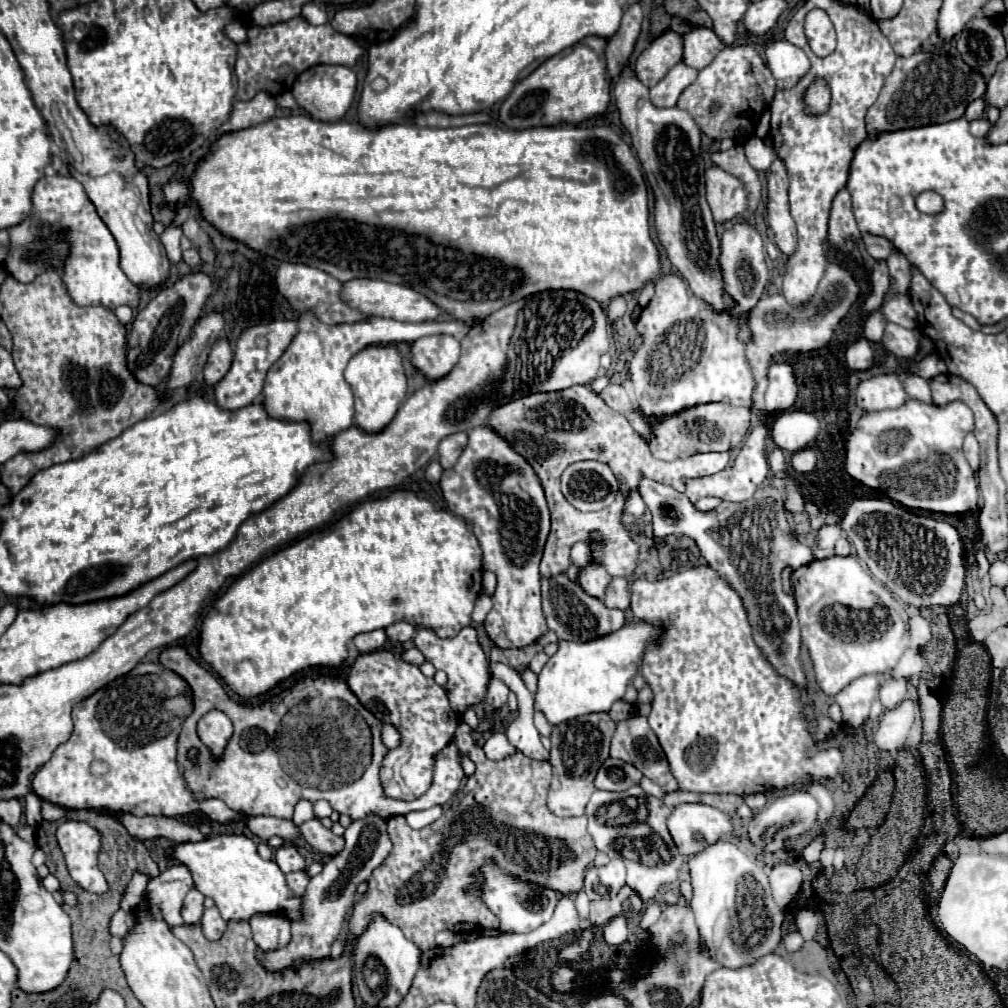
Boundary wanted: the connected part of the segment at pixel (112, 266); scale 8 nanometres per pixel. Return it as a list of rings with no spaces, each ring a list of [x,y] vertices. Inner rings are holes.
[[[53,175],[53,177],[41,177],[37,185],[33,187],[31,197],[33,209],[31,215],[21,221],[15,227],[9,227],[9,253],[3,261],[3,267],[9,275],[13,275],[21,283],[31,283],[37,273],[41,273],[41,263],[27,263],[23,261],[21,253],[33,243],[37,245],[37,239],[43,235],[51,235],[59,231],[61,227],[69,229],[71,239],[71,253],[69,253],[69,295],[77,305],[103,305],[109,309],[115,309],[119,305],[137,307],[139,305],[139,293],[141,289],[133,285],[125,273],[119,267],[119,249],[117,243],[107,229],[107,225],[97,215],[93,203],[87,199],[83,185],[73,177]]]

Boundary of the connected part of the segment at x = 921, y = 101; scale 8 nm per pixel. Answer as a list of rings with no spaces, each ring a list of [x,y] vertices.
[[[917,51],[911,57],[897,57],[893,71],[885,79],[877,103],[873,103],[867,111],[867,133],[879,135],[959,119],[963,117],[967,105],[973,99],[983,97],[985,91],[987,79],[979,71],[971,69],[961,57],[927,51]]]

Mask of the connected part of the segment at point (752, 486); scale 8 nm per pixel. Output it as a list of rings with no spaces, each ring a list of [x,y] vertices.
[[[755,411],[755,413],[759,415],[763,425],[755,427],[749,433],[743,449],[739,451],[739,455],[737,455],[737,459],[735,459],[735,463],[731,467],[727,467],[725,471],[719,471],[717,475],[709,475],[709,477],[701,477],[701,479],[691,479],[689,481],[689,487],[687,487],[685,495],[691,501],[695,501],[699,497],[719,497],[719,499],[727,499],[727,501],[745,501],[745,499],[753,497],[753,491],[767,481],[767,477],[769,477],[769,463],[767,463],[769,429],[765,425],[767,423],[767,415],[763,415],[759,411]]]

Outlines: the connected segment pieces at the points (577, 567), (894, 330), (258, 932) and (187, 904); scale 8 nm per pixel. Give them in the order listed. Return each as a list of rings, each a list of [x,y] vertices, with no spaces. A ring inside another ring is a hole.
[[[575,543],[571,549],[571,563],[567,569],[567,577],[571,581],[577,581],[577,573],[584,569],[592,560],[589,547],[585,543]]]
[[[887,323],[885,327],[885,333],[883,333],[883,347],[887,351],[891,351],[893,355],[901,357],[901,359],[909,359],[917,353],[919,349],[919,343],[917,343],[917,331],[909,331],[909,329],[903,329],[895,323]]]
[[[253,915],[249,921],[253,941],[263,951],[283,949],[291,941],[291,929],[287,919],[269,919],[269,915]]]
[[[193,889],[193,891],[189,891],[189,895],[183,901],[181,917],[185,923],[193,925],[193,923],[199,923],[201,915],[203,915],[203,895],[197,889]]]

